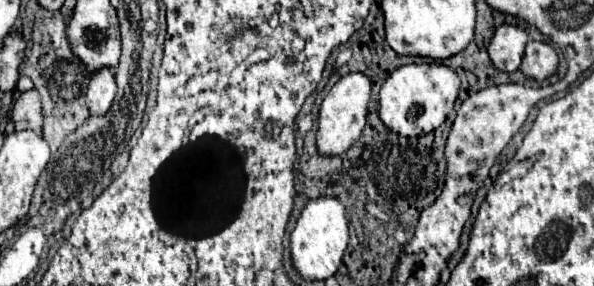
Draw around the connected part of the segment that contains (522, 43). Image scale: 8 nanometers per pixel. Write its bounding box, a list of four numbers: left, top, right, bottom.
[488,24,528,72]

